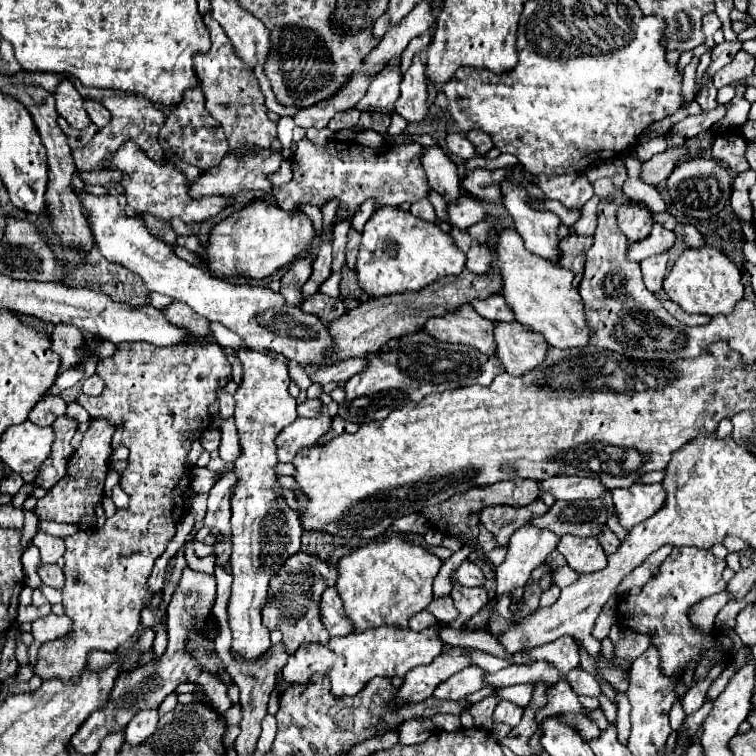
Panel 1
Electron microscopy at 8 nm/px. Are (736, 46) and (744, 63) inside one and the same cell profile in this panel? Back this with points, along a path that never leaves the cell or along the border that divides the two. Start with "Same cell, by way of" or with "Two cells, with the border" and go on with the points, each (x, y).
Two cells, with the border (712, 76), (718, 70), (727, 66), (734, 59), (734, 56), (743, 49)

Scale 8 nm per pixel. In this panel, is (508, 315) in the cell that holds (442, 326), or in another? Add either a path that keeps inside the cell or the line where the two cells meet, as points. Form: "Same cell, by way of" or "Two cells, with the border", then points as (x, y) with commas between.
Two cells, with the border (471, 305), (480, 316), (495, 323)

